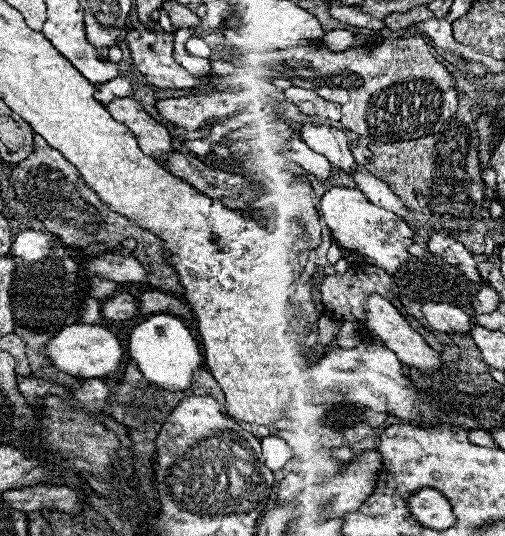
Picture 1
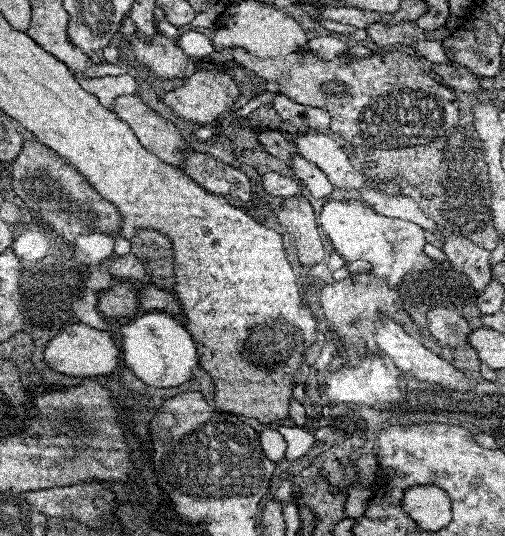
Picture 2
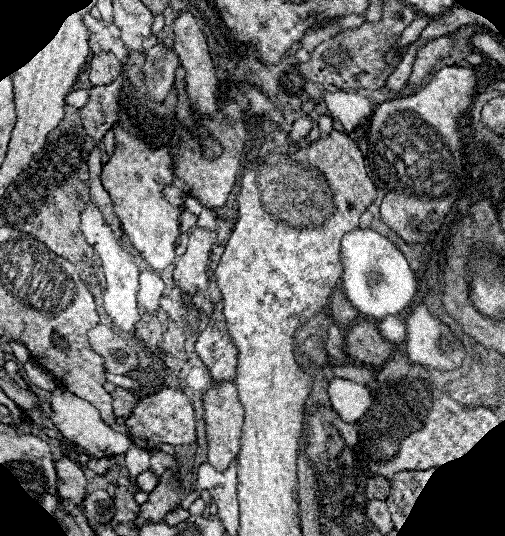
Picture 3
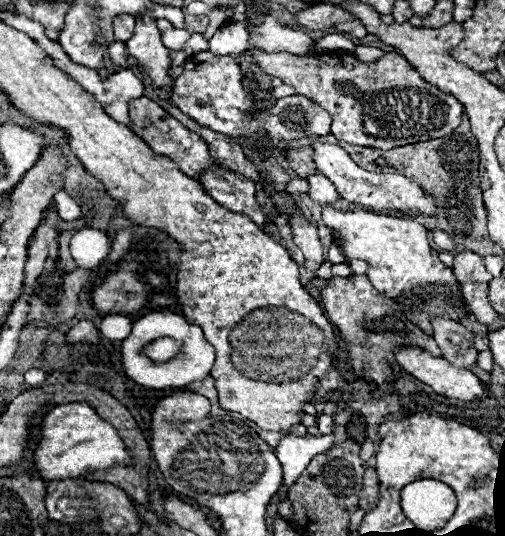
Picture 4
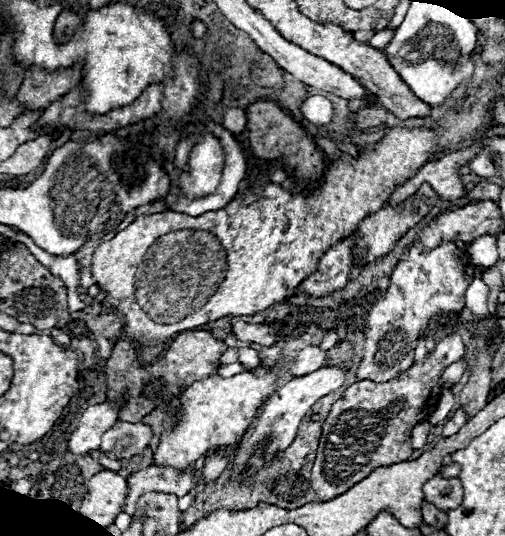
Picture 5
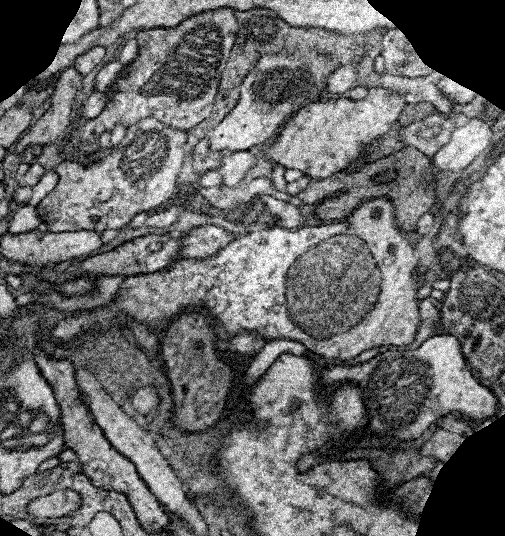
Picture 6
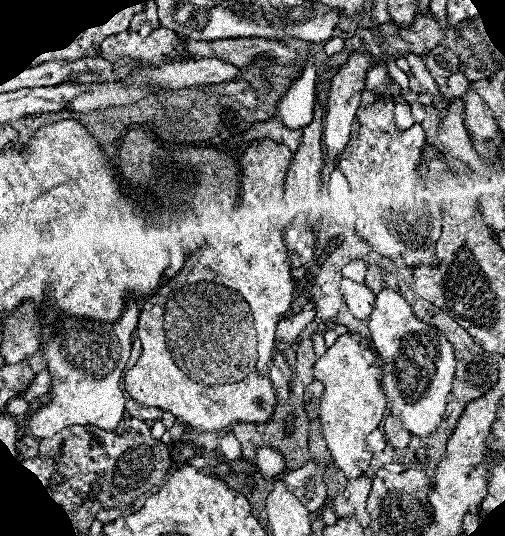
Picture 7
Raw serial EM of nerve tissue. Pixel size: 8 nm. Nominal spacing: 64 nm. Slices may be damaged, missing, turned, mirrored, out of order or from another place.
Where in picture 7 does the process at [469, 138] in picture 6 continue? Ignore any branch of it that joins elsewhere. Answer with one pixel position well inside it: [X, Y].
[288, 520]

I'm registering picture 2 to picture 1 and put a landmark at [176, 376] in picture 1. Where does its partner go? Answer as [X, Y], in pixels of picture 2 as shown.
[167, 373]

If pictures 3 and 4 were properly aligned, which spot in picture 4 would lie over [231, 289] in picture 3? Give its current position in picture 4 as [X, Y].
[259, 236]

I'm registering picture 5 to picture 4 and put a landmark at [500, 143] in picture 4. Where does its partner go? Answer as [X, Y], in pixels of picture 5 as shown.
[290, 529]

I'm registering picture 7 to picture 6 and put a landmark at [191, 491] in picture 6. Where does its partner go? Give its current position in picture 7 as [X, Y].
[67, 123]

